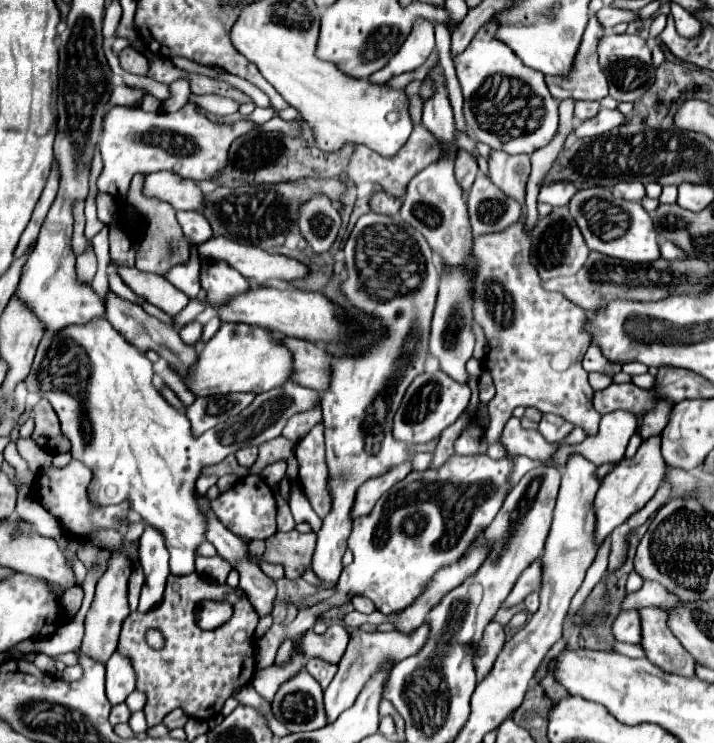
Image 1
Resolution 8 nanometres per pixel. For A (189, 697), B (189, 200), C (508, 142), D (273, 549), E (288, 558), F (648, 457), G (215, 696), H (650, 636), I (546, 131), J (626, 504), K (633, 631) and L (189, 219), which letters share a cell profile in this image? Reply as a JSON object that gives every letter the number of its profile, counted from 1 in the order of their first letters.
{"A":1,"B":2,"C":3,"D":4,"E":4,"F":5,"G":1,"H":6,"I":3,"J":5,"K":7,"L":8}

